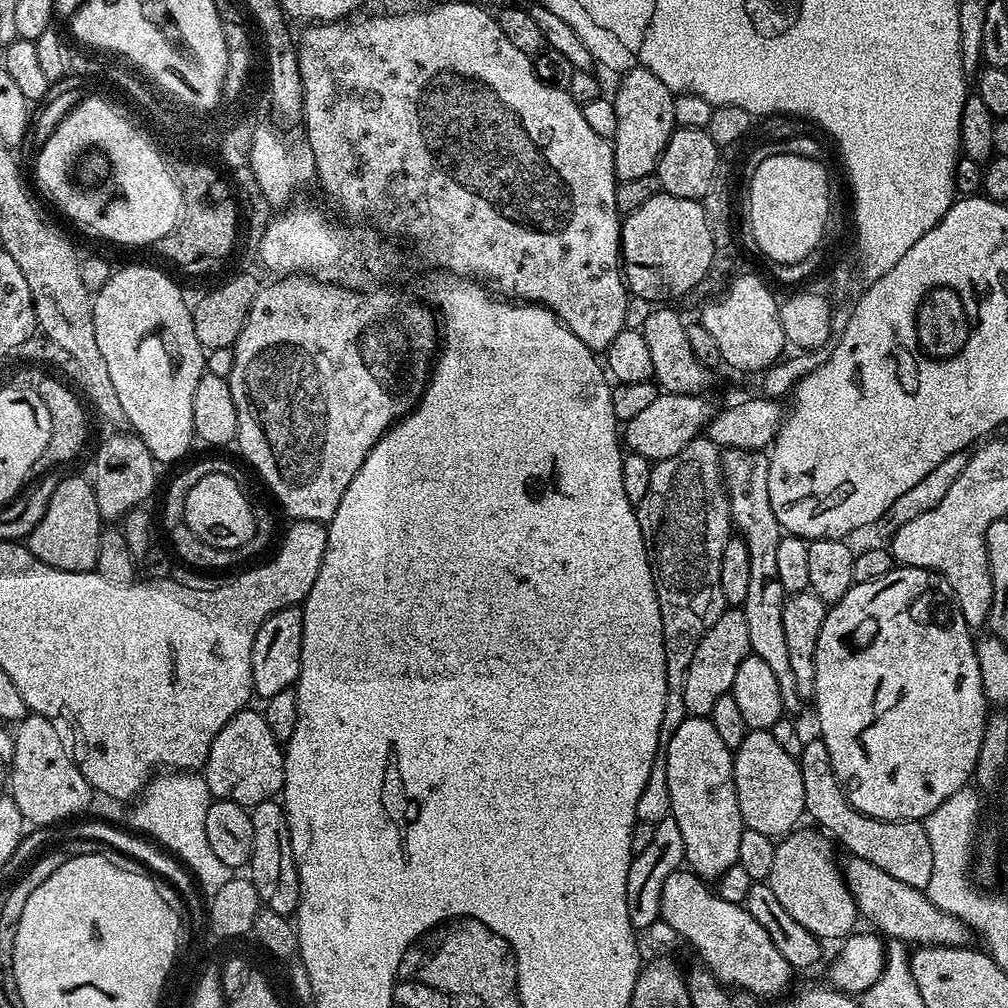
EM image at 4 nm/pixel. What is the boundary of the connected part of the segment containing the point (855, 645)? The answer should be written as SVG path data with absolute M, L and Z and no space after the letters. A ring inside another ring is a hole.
M894 566L882 578L874 582L853 583L852 589L828 608L818 634L816 651L816 720L820 723L819 739L823 740L830 754L830 766L842 786L844 796L862 814L879 820L919 820L942 806L954 790L965 787L973 779L978 762L978 746L982 746L982 730L988 721L990 705L982 690L982 674L978 670L976 640L973 629L962 618L959 608L953 603L954 597L938 572L927 568L905 568Z

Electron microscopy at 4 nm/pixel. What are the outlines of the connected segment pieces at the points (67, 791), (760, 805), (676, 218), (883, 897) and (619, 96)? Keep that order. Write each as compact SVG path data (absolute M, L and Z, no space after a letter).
M29 714L25 716L23 720L19 721L19 723L17 723L14 728L14 735L16 737L16 741L14 742L13 760L10 763L10 769L12 769L12 789L10 789L10 795L12 801L14 801L18 806L18 810L22 810L22 814L24 815L25 821L27 821L27 823L32 826L56 826L58 825L57 823L59 822L59 820L69 819L68 821L71 821L73 818L76 818L71 818L71 816L78 815L79 812L82 811L83 808L91 802L92 796L94 797L94 789L92 789L91 786L88 785L88 783L86 782L86 778L80 773L80 768L78 765L76 765L73 753L69 751L69 749L67 752L67 750L64 749L63 742L55 736L56 728L52 724L55 723L53 723L53 721L49 719L49 717Z
M749 730L742 746L734 749L732 762L732 773L734 774L734 786L738 798L738 810L742 814L742 822L745 828L758 830L773 838L783 838L797 827L801 819L805 819L804 803L806 797L802 791L802 774L800 773L800 761L795 756L786 754L778 742L774 742L771 731Z
M659 191L654 198L650 198L650 202L646 202L643 206L638 206L638 210L634 210L630 215L623 217L620 226L620 254L622 257L622 271L624 274L624 282L628 286L629 293L633 297L636 296L640 300L656 300L652 302L676 302L679 296L684 296L687 292L692 291L703 282L707 276L708 271L712 268L712 259L718 255L718 249L711 240L709 227L706 226L706 216L703 214L703 206L701 201L691 200L690 198L678 198L671 196L669 192Z
M849 855L847 859L842 864L846 886L854 898L857 913L863 919L865 916L877 933L894 940L903 940L909 946L967 948L973 943L972 929L954 918L954 914L938 910L938 906L930 902L927 891L906 886L906 882L898 882L898 878L886 874L886 870L878 870L878 866L866 862L866 858Z
M639 66L628 69L619 80L612 100L614 114L618 114L618 130L612 139L616 179L646 178L655 173L658 158L678 127L674 118L676 96L664 85L662 78Z

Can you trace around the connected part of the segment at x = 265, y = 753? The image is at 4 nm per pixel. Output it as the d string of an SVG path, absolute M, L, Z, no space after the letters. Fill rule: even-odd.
M243 708L214 738L202 775L210 794L217 800L229 800L251 809L273 799L284 787L284 748L270 734L263 711Z

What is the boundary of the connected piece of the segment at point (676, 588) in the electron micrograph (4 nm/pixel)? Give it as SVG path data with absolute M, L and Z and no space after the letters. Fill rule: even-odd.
M701 434L678 450L674 458L655 461L650 490L646 490L646 498L635 509L662 614L668 693L660 739L667 742L686 718L684 683L690 658L694 658L702 634L718 622L726 607L722 594L722 550L726 550L734 525L728 510L728 493L724 491L721 445Z

